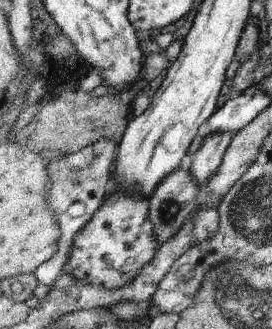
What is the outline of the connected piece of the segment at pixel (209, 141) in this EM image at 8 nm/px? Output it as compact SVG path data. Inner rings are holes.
M228 131L207 134L201 147L192 155L190 171L200 187L204 187L204 183L221 165L234 135L235 133Z

